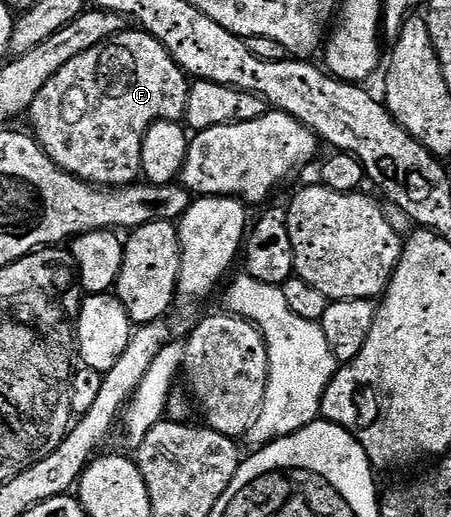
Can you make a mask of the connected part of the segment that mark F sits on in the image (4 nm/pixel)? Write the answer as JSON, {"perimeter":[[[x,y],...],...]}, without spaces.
{"perimeter":[[[126,30],[119,32],[112,40],[106,40],[105,43],[95,46],[75,58],[71,58],[71,60],[57,71],[56,74],[49,79],[47,84],[39,90],[35,102],[29,107],[27,113],[27,120],[33,123],[33,129],[31,129],[32,135],[35,137],[37,143],[40,144],[42,150],[44,150],[65,172],[69,172],[72,176],[77,176],[81,180],[85,180],[87,183],[94,186],[128,186],[134,183],[134,181],[138,179],[141,170],[141,143],[145,137],[146,130],[149,129],[149,125],[155,120],[180,121],[185,114],[190,85],[186,72],[174,62],[169,51],[167,51],[155,37],[150,36],[149,33],[144,30],[136,31],[137,32]]]}

